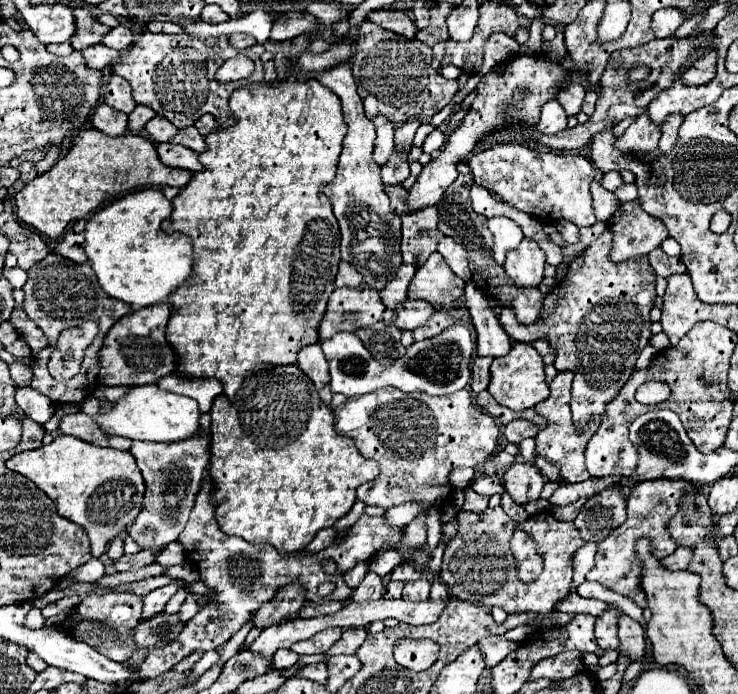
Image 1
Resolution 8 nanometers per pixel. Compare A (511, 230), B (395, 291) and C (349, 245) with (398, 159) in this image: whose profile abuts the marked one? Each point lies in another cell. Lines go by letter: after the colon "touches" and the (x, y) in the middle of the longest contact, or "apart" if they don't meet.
A: apart
B: apart
C: touches (381, 176)

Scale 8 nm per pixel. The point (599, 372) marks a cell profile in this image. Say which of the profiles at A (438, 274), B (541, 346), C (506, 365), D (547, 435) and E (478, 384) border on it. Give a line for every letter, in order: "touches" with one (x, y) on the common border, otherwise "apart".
A: touches (464, 291)
B: touches (547, 339)
C: touches (510, 348)
D: touches (570, 401)
E: touches (486, 356)

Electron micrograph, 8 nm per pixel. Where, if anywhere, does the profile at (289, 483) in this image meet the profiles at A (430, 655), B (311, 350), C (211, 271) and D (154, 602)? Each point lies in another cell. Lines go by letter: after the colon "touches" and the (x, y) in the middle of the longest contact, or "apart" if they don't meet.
A: apart
B: touches (307, 376)
C: touches (251, 372)
D: apart

